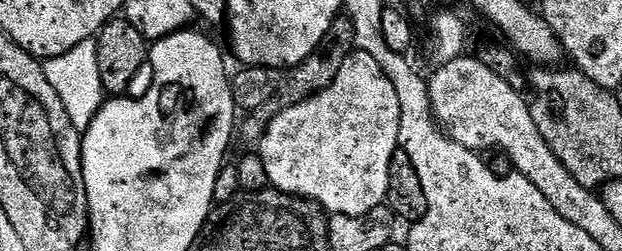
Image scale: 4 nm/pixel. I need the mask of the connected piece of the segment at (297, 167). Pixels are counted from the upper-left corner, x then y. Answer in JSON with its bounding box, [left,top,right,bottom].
[260,50,401,216]

